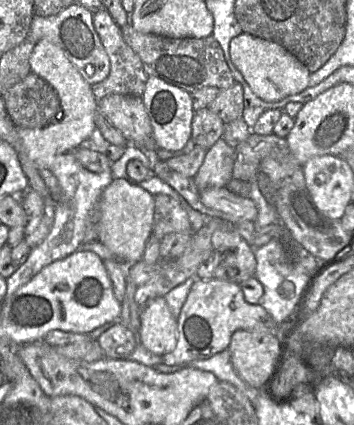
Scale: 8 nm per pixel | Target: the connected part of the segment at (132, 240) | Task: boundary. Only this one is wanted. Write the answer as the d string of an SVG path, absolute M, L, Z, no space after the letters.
M122 178L113 179L98 203L99 241L121 261L129 265L139 262L152 234L154 206L154 196L142 187Z

